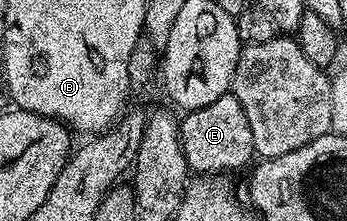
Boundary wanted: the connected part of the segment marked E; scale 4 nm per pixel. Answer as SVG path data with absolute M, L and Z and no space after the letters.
M230 94L209 102L209 106L192 108L187 117L179 120L179 137L188 169L195 174L232 174L255 156L253 130L249 130L249 118L241 110L241 102Z

